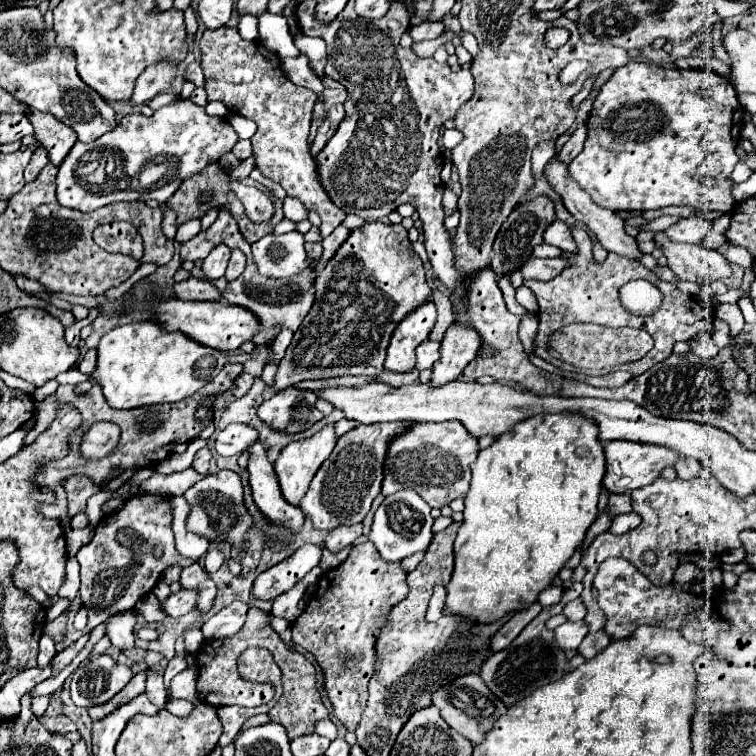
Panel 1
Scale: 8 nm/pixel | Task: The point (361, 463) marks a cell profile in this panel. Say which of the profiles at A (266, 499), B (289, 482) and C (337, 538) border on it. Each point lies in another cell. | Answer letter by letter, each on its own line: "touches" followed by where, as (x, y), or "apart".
A: touches (302, 511)
B: touches (316, 472)
C: touches (345, 524)

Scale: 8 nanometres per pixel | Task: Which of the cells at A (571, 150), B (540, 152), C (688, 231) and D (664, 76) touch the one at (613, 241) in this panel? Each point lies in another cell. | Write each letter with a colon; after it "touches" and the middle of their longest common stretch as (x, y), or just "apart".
A: touches (561, 160)
B: touches (547, 163)
C: apart
D: touches (587, 192)

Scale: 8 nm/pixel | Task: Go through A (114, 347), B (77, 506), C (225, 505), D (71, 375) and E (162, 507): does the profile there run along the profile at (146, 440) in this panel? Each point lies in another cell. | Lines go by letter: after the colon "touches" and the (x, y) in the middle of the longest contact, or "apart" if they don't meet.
A: touches (162, 402)
B: touches (66, 489)
C: apart
D: touches (68, 384)
E: apart

